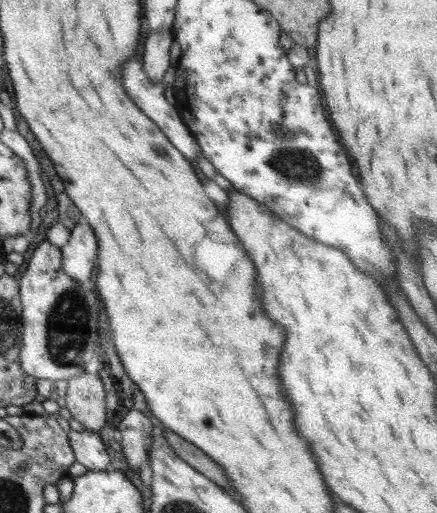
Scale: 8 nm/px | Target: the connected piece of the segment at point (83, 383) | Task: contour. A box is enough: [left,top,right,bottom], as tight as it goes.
[65,371,106,431]

